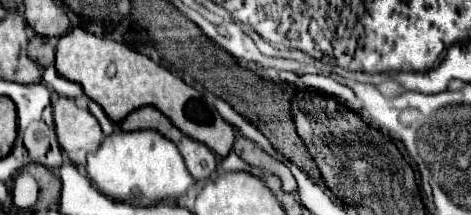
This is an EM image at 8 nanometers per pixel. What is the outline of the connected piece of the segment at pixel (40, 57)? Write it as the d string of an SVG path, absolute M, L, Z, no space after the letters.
M32 37L28 43L28 55L32 61L36 61L40 67L46 67L54 63L54 43L48 37Z

